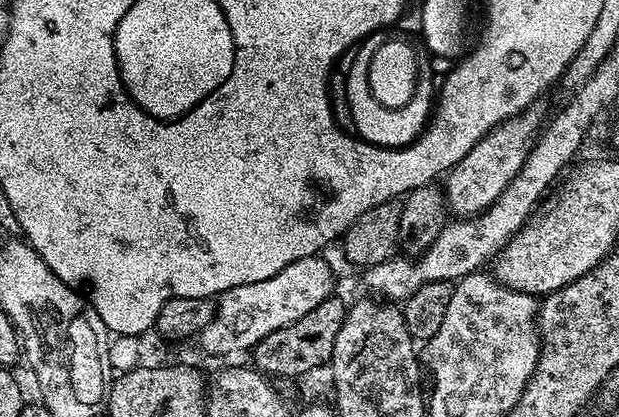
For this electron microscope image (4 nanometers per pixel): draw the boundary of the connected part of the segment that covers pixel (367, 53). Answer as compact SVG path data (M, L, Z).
M385 30L374 31L355 48L353 52L355 55L346 75L346 101L355 127L353 130L359 138L374 147L398 148L406 147L414 142L426 129L434 107L436 76L432 71L429 58L421 58L416 89L408 103L398 108L384 107L371 93L368 71L375 50L384 45L389 38L389 34Z

